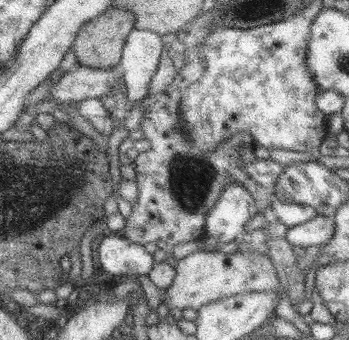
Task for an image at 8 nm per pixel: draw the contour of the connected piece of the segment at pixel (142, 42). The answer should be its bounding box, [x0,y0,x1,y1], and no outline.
[120,28,161,101]

